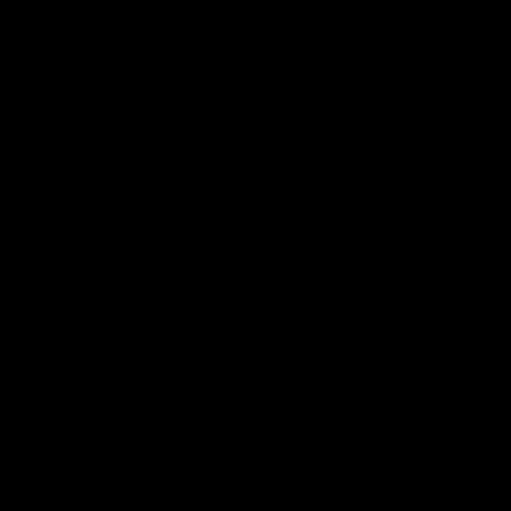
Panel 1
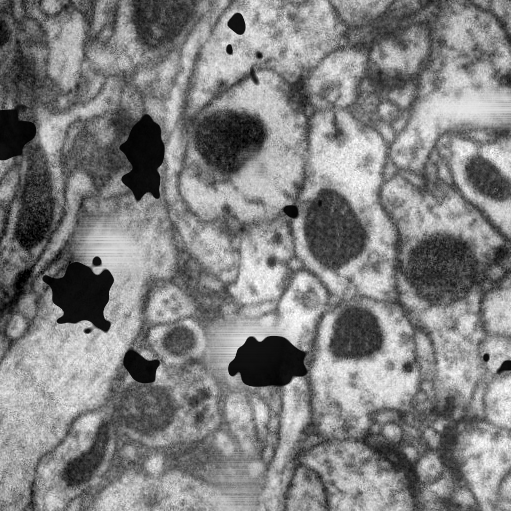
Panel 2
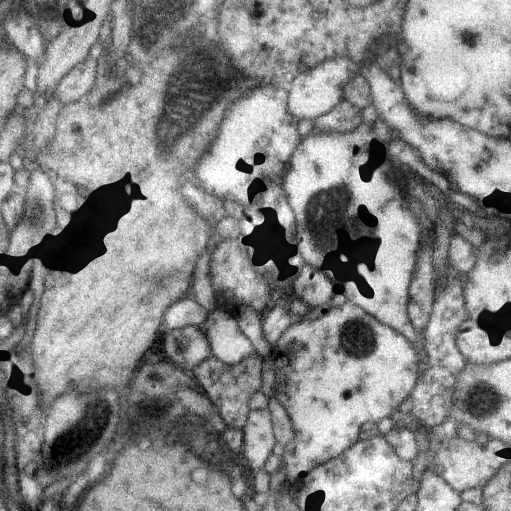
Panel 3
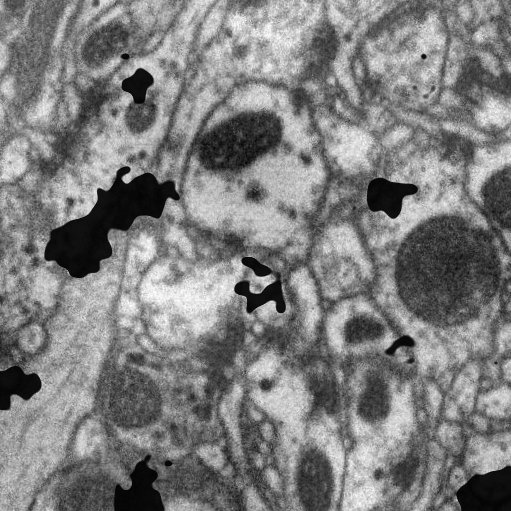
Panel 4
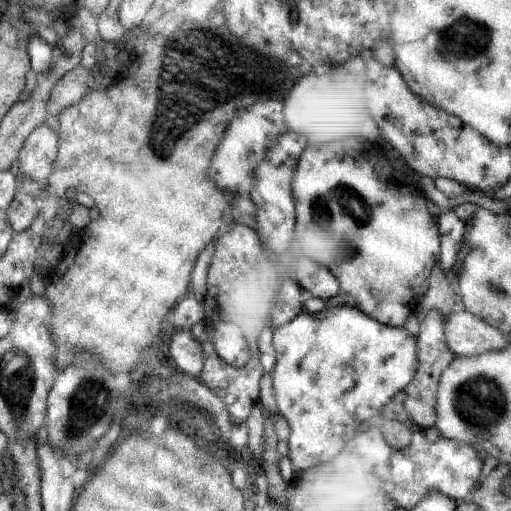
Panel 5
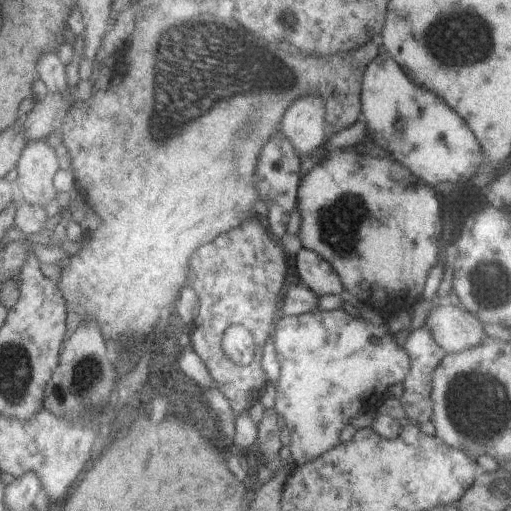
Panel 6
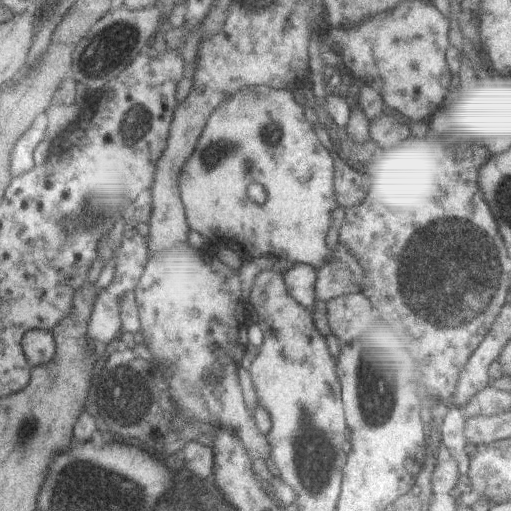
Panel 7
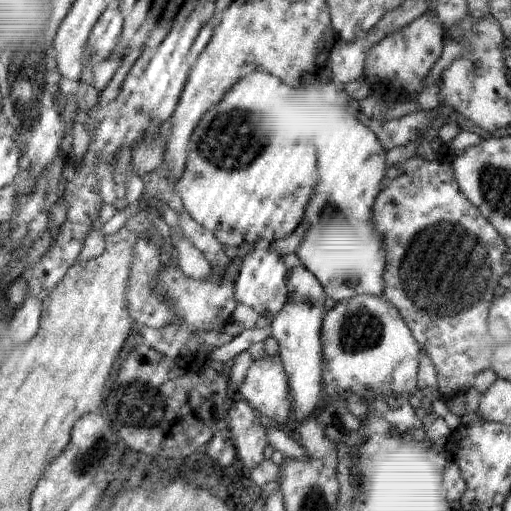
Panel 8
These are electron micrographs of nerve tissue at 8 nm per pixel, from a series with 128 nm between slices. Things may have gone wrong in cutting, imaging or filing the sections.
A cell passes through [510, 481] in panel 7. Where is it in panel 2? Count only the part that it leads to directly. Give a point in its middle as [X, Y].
[482, 455]

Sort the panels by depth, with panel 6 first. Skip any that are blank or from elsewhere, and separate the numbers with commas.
6, 5, 3, 2, 8, 4, 7

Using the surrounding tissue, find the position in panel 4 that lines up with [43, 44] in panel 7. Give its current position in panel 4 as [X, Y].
[43, 44]

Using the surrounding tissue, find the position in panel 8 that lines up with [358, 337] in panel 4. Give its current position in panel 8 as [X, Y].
[358, 337]

